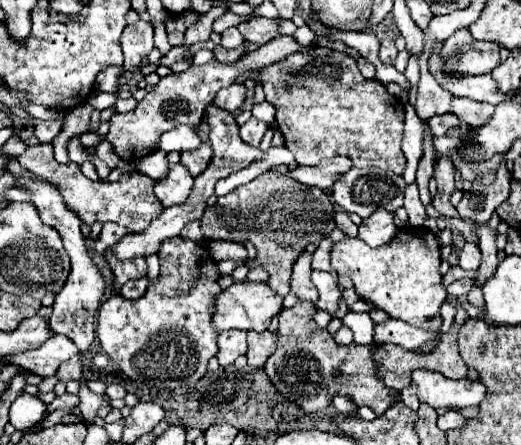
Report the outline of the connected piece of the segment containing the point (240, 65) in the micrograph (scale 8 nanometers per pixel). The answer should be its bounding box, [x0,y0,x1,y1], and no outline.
[106,37,304,163]

